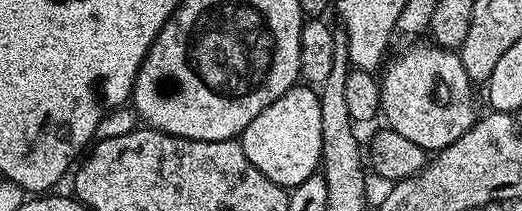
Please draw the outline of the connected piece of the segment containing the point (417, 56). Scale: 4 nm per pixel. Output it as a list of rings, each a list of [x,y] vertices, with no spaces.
[[[434,44],[423,45],[406,47],[400,58],[386,63],[387,71],[379,78],[379,105],[390,129],[401,132],[405,140],[413,140],[413,144],[422,150],[438,152],[453,144],[453,140],[465,136],[477,121],[476,87],[456,51],[444,50]]]

